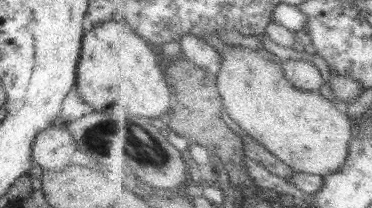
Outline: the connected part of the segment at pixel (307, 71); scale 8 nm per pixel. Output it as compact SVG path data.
M287 59L282 66L286 70L287 78L301 90L323 92L322 86L326 84L322 70L313 62L304 59Z

